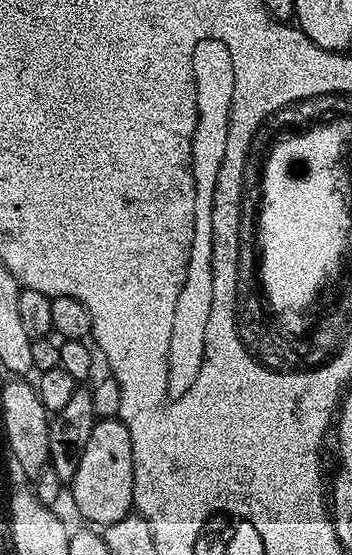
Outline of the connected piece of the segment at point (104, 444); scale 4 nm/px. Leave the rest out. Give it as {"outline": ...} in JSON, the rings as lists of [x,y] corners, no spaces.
{"outline":[[[99,418],[92,429],[92,437],[88,437],[88,445],[84,445],[84,453],[80,457],[80,465],[76,465],[74,478],[69,480],[68,495],[74,498],[74,507],[87,519],[90,525],[105,525],[120,521],[131,514],[134,505],[134,458],[132,457],[132,437],[128,437],[128,429],[121,419]]]}

